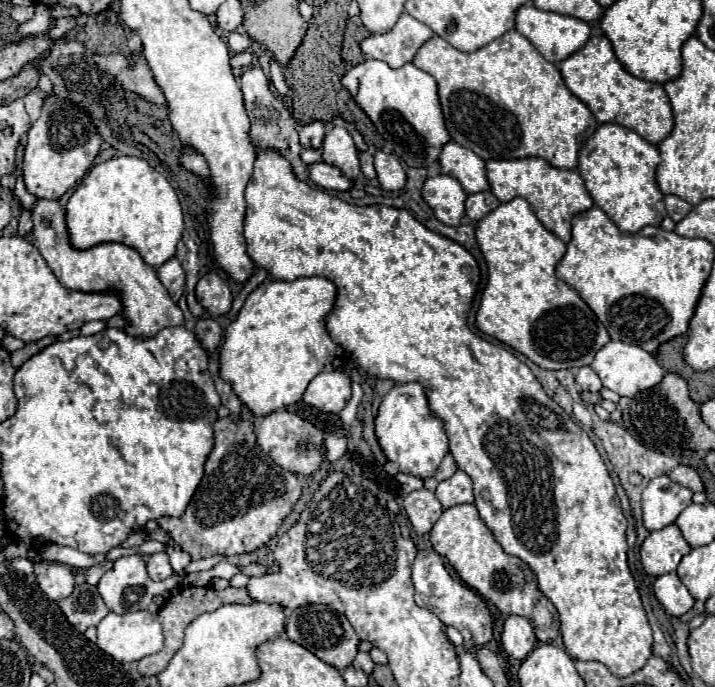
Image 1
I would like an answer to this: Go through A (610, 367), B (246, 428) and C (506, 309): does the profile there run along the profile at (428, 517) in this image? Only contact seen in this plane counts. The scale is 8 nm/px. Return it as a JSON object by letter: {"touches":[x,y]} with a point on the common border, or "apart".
{"A":"apart","B":"apart","C":"apart"}

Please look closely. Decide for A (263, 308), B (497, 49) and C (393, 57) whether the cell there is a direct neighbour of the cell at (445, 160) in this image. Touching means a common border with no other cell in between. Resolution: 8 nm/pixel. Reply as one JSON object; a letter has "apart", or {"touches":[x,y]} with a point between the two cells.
{"A":"apart","B":{"touches":[468,149]},"C":"apart"}

